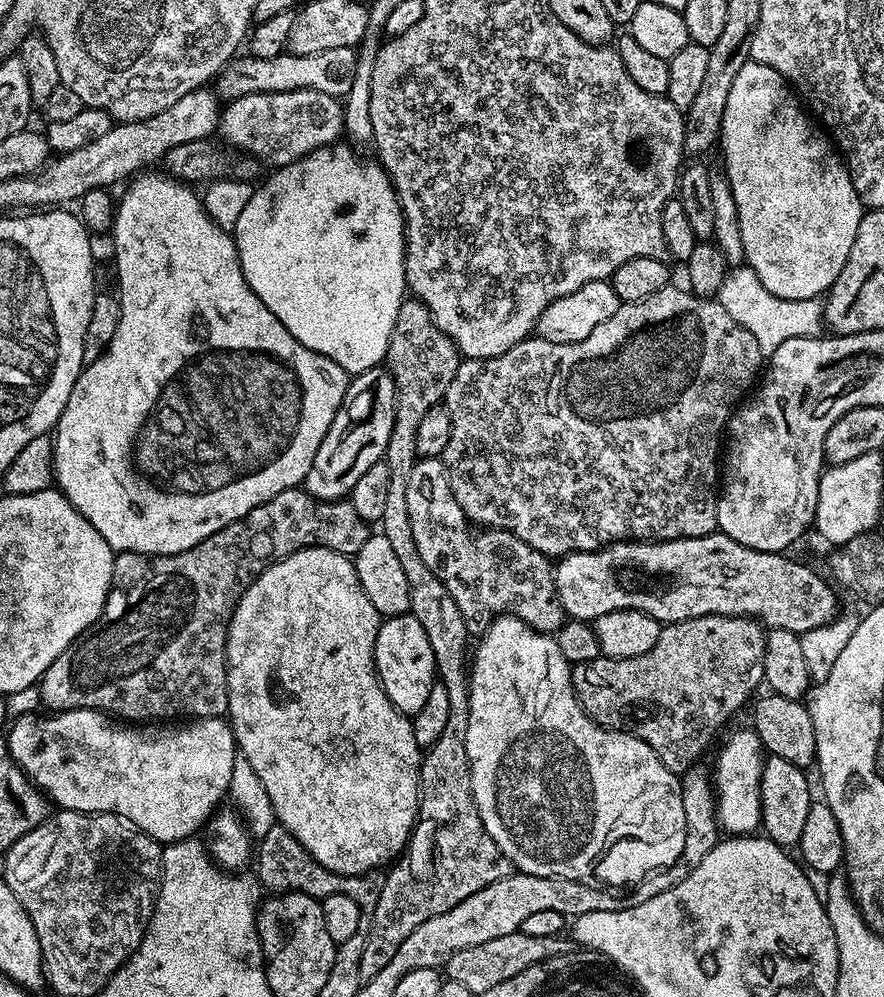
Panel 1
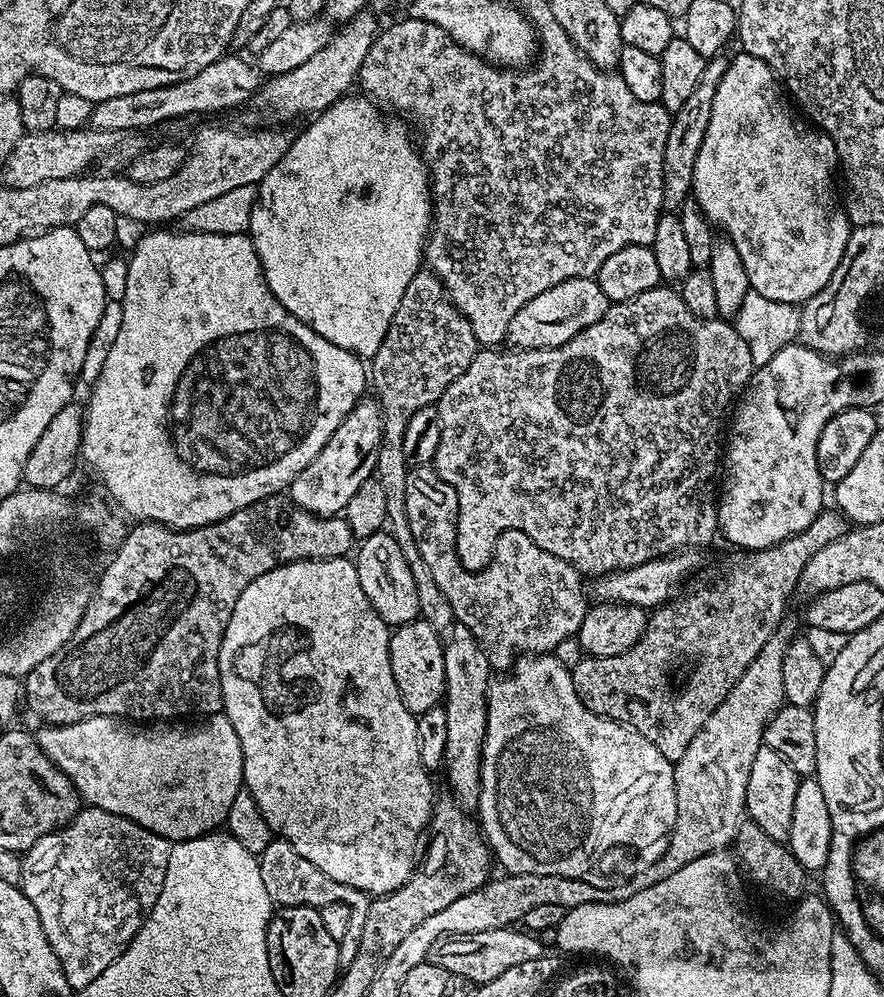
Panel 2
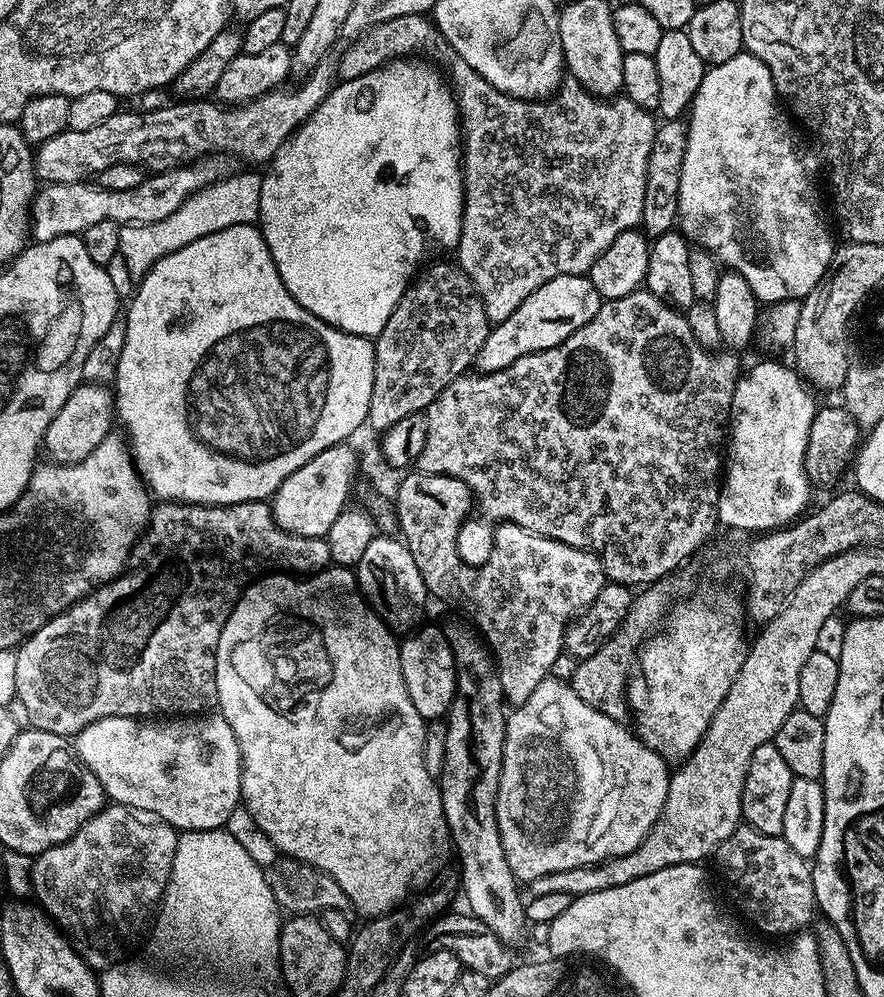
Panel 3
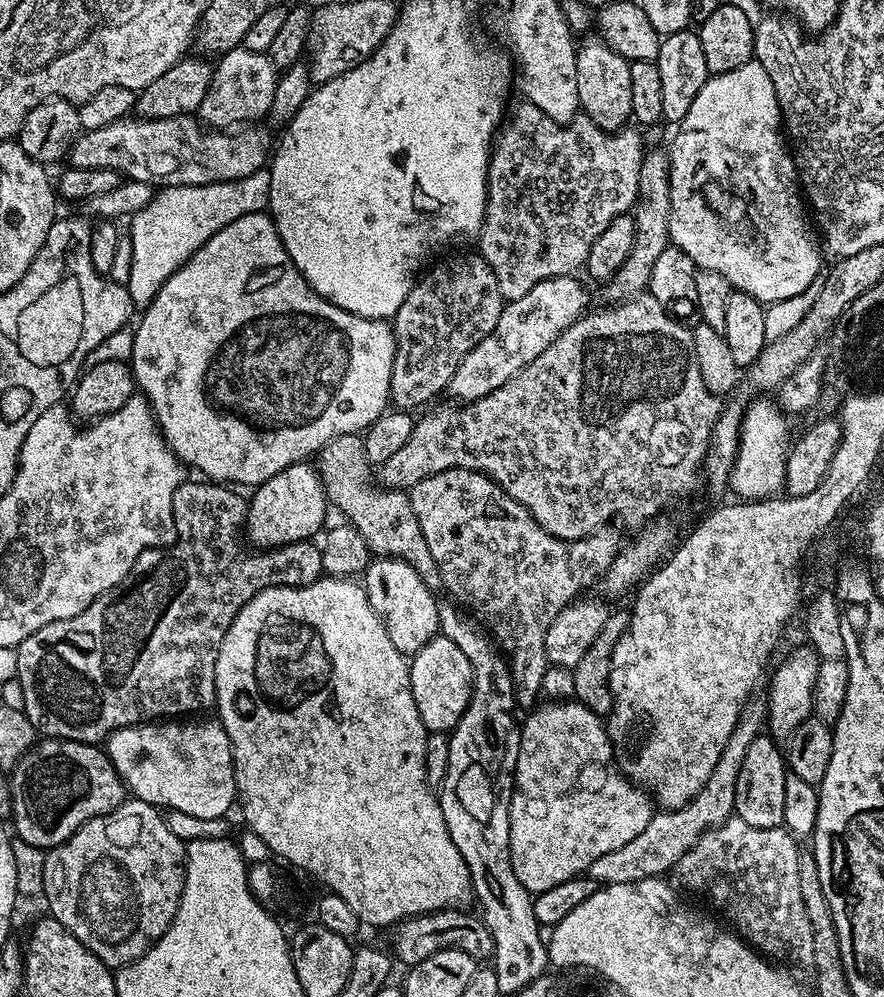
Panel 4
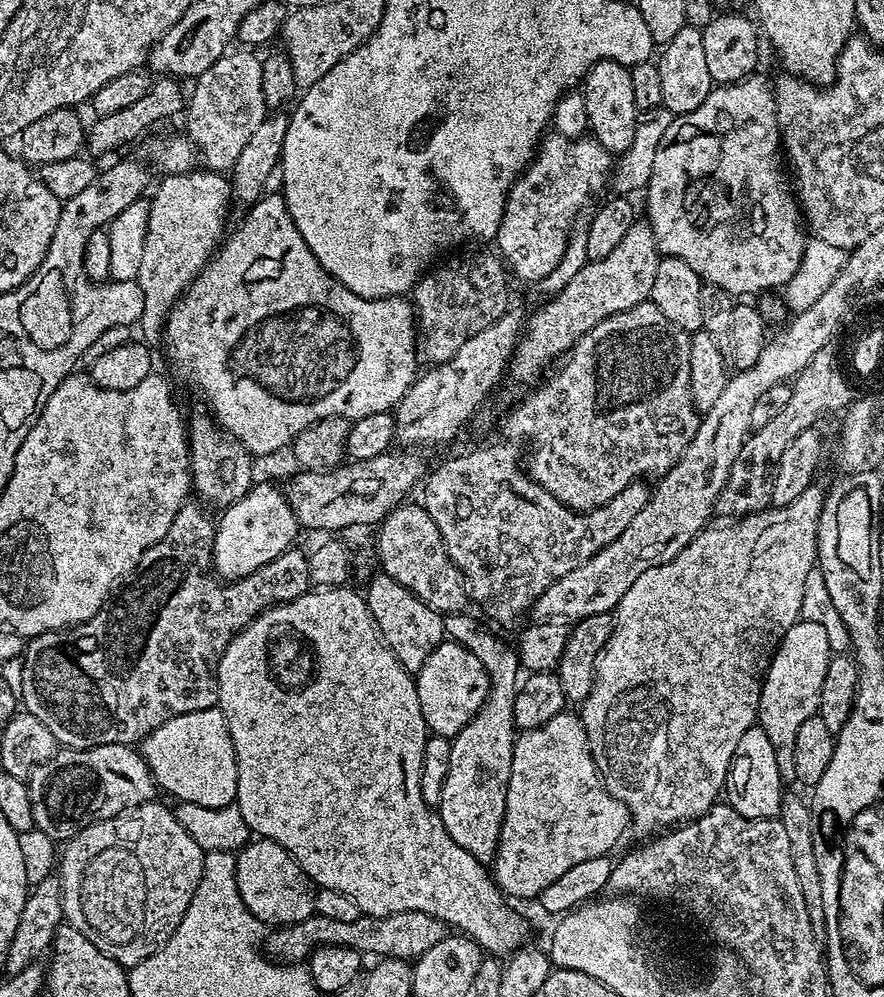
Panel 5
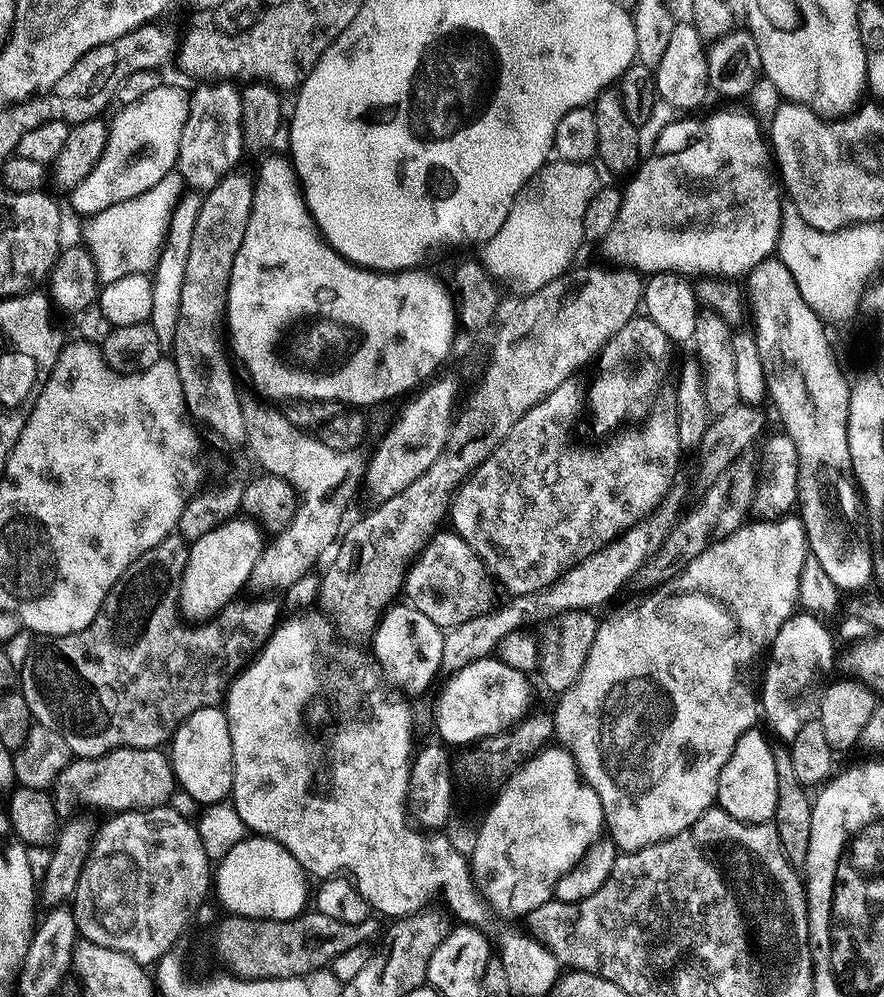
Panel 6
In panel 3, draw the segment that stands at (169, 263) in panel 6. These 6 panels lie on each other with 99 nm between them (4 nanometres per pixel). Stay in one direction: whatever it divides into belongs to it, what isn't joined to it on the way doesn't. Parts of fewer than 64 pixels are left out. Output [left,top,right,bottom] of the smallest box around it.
[118,170,264,282]

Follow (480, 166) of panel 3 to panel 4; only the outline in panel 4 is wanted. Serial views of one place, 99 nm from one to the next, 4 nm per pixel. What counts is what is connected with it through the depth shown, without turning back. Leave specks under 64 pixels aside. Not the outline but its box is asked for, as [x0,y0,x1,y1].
[478,102,646,301]

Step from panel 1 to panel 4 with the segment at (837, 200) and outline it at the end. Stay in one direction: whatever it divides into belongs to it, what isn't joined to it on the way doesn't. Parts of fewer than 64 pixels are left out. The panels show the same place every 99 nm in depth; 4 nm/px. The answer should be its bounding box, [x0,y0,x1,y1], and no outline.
[666,58,822,306]

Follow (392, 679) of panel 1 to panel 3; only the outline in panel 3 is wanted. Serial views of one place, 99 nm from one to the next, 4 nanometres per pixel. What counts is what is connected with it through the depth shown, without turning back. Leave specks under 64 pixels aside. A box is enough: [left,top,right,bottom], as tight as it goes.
[400,627,456,722]

